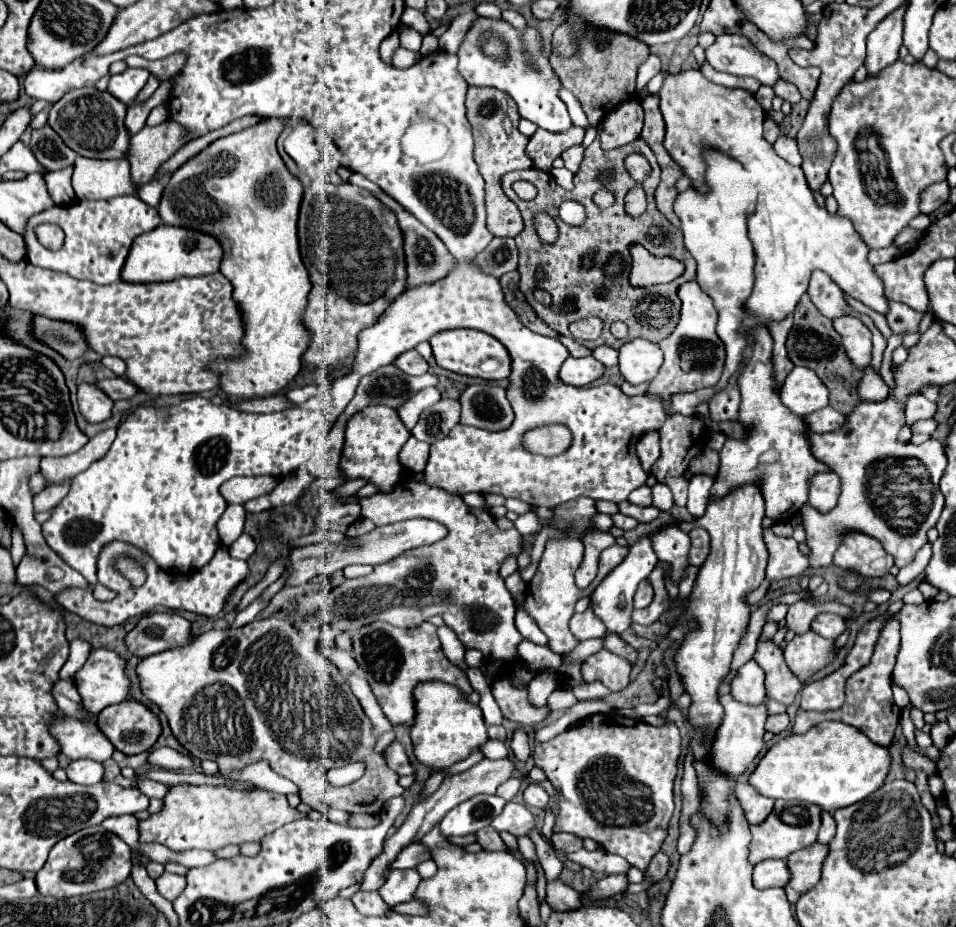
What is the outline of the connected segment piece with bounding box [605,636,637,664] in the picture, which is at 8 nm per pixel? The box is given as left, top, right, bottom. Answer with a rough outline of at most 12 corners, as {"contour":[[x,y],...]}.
{"contour":[[609,636],[605,648],[625,656],[631,664],[637,652],[621,638]]}

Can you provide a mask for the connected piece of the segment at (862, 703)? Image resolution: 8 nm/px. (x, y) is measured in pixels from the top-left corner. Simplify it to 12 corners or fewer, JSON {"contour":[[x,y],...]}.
{"contour":[[899,622],[879,632],[871,662],[847,680],[835,712],[799,708],[793,732],[823,720],[891,744],[899,708],[891,672],[899,652]]}

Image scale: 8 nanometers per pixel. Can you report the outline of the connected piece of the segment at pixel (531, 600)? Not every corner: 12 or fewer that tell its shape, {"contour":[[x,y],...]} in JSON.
{"contour":[[593,500],[555,508],[541,564],[527,584],[525,609],[563,656],[579,640],[569,629],[579,596]]}

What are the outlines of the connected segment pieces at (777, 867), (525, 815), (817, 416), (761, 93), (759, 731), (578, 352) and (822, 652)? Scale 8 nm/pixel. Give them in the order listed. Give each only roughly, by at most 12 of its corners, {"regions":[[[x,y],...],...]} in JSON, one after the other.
{"regions":[[[763,860],[753,868],[759,890],[783,886],[789,880],[785,860]],[[515,802],[491,822],[499,833],[527,835],[535,824],[531,812]],[[831,406],[805,416],[811,432],[831,432],[845,416]],[[761,86],[754,96],[766,113],[772,110],[773,88]],[[731,694],[711,762],[729,778],[763,748],[767,702],[739,704]],[[559,336],[559,342],[569,348],[573,358],[591,354],[589,348],[573,340]],[[809,630],[785,646],[785,662],[801,680],[829,666],[835,640]]]}

